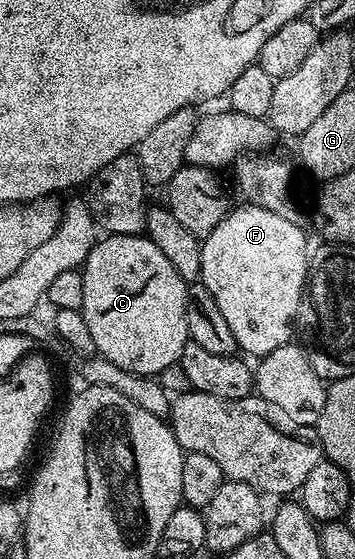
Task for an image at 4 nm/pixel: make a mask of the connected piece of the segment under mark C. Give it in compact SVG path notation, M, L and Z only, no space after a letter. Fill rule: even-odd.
M145 234L112 235L99 238L87 255L81 268L84 281L84 305L81 312L88 329L92 332L95 352L101 358L120 365L128 373L157 377L168 365L179 362L188 342L188 321L186 320L187 280L172 269L168 257L152 245Z

